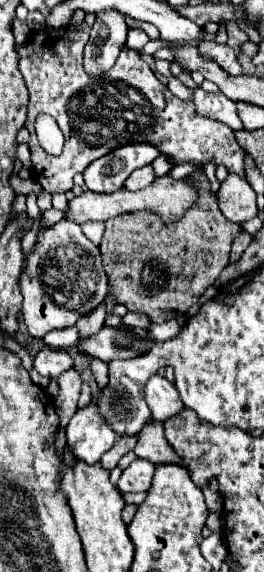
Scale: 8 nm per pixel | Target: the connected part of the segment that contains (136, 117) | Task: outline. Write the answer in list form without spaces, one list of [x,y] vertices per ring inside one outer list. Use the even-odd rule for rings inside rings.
[[[87,23],[69,27],[41,27],[33,31],[27,43],[17,45],[19,71],[25,77],[29,89],[29,111],[25,127],[29,129],[29,149],[33,161],[33,179],[47,193],[67,193],[73,189],[73,177],[83,173],[85,167],[113,151],[115,147],[149,141],[161,149],[161,153],[175,159],[175,163],[191,161],[205,165],[213,159],[217,165],[225,165],[229,173],[243,175],[243,149],[235,141],[233,131],[219,121],[207,119],[195,111],[193,101],[177,99],[167,85],[163,85],[141,55],[127,45],[121,47],[117,65],[103,75],[87,75],[83,69],[83,47],[89,39],[91,27]],[[39,113],[51,115],[65,137],[61,155],[49,155],[41,149],[33,131],[35,117]]]

